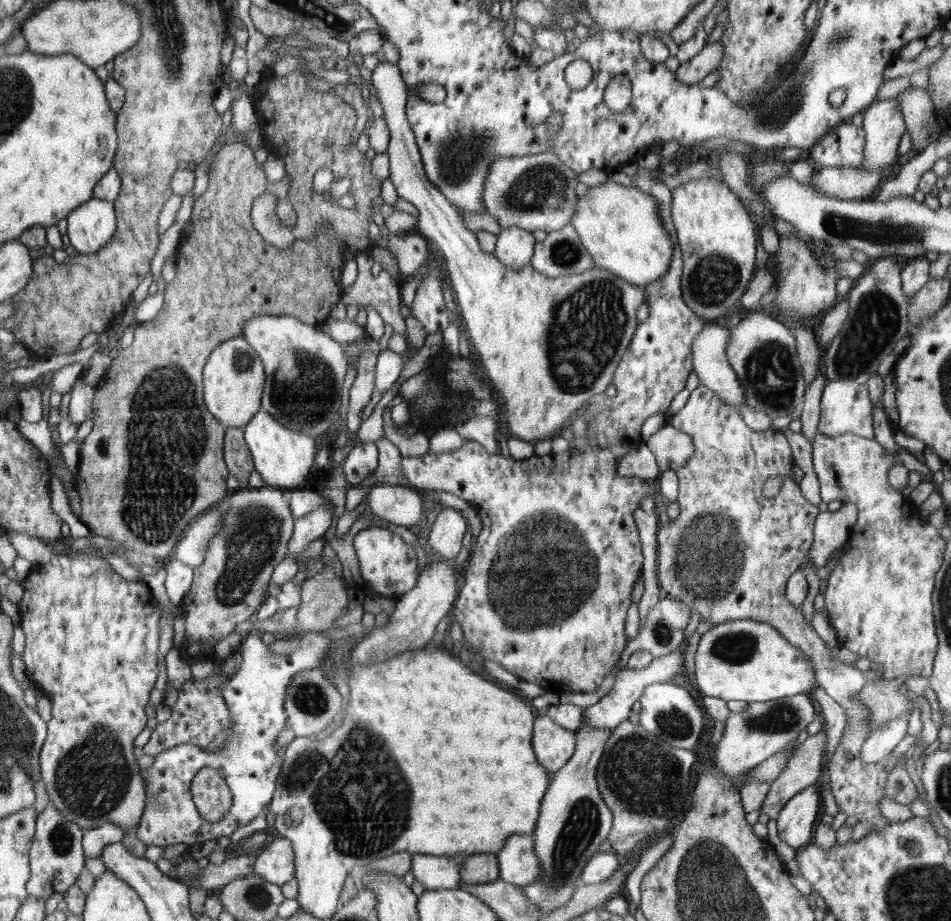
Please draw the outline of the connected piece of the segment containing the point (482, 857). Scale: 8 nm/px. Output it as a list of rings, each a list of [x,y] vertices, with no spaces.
[[[473,854],[459,864],[459,878],[467,886],[489,884],[499,878],[499,862],[493,854]]]

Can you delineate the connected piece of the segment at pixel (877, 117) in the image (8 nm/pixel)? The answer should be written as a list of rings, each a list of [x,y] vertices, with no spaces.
[[[897,98],[887,102],[875,100],[863,110],[863,132],[865,132],[865,150],[863,150],[863,170],[879,172],[887,168],[897,158],[897,144],[905,132],[905,120],[899,110]]]

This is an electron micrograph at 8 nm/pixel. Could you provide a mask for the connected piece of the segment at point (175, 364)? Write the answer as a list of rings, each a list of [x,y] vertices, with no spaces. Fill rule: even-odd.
[[[241,140],[225,142],[215,152],[209,170],[209,186],[193,202],[187,238],[179,242],[179,250],[175,252],[177,274],[167,284],[161,310],[153,320],[143,322],[141,326],[137,324],[133,342],[127,348],[117,348],[111,354],[113,362],[107,374],[99,380],[99,390],[95,390],[93,398],[95,422],[89,436],[81,442],[79,470],[77,478],[73,480],[73,486],[81,498],[81,514],[77,518],[89,530],[93,530],[93,534],[111,538],[127,550],[135,550],[139,554],[145,552],[157,560],[163,560],[169,552],[173,552],[173,546],[187,526],[187,520],[193,520],[197,514],[221,500],[227,492],[227,470],[221,460],[225,428],[211,412],[207,412],[207,406],[203,406],[203,362],[207,362],[219,344],[239,338],[245,322],[253,316],[293,316],[303,324],[321,326],[329,318],[331,304],[341,302],[343,294],[339,242],[335,240],[333,232],[331,242],[327,240],[329,248],[325,246],[325,250],[315,250],[311,248],[311,240],[295,240],[289,248],[277,248],[263,240],[257,230],[253,230],[253,200],[259,200],[263,194],[275,196],[279,220],[283,220],[289,228],[297,224],[295,208],[291,208],[287,200],[287,176],[283,176],[279,182],[269,182],[265,178],[263,166],[255,162],[253,150]],[[119,458],[121,484],[115,478],[115,460]],[[97,468],[101,468],[103,476],[113,476],[113,486],[109,488],[109,492],[117,494],[113,504],[111,496],[105,496],[107,488],[103,480],[97,478]]]

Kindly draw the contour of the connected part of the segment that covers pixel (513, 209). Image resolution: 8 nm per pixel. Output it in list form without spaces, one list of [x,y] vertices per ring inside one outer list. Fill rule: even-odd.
[[[551,150],[541,152],[537,156],[499,158],[489,164],[481,204],[483,210],[491,214],[503,230],[519,228],[529,234],[537,230],[549,234],[571,224],[571,216],[579,200],[575,196],[577,184],[579,176],[565,168],[563,162],[559,162],[557,156],[553,156]]]

